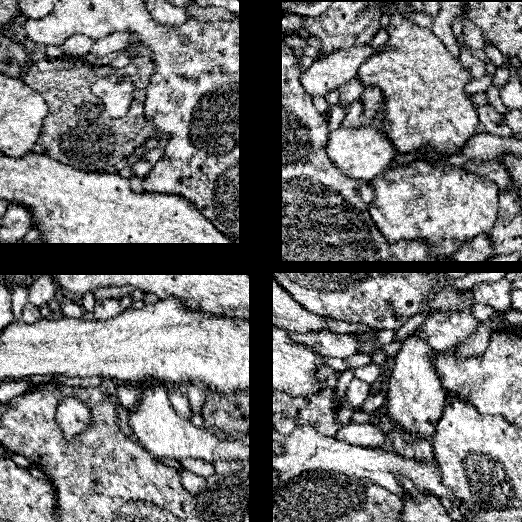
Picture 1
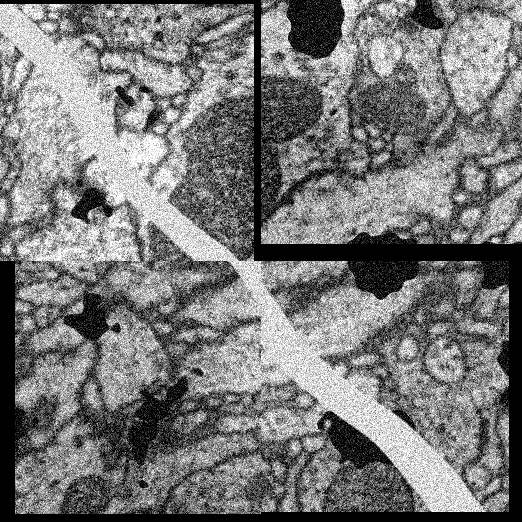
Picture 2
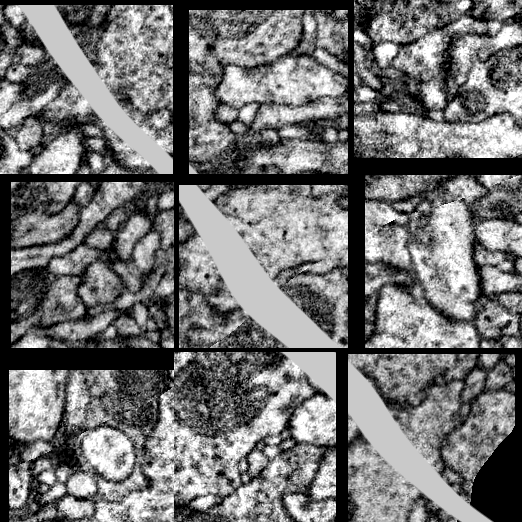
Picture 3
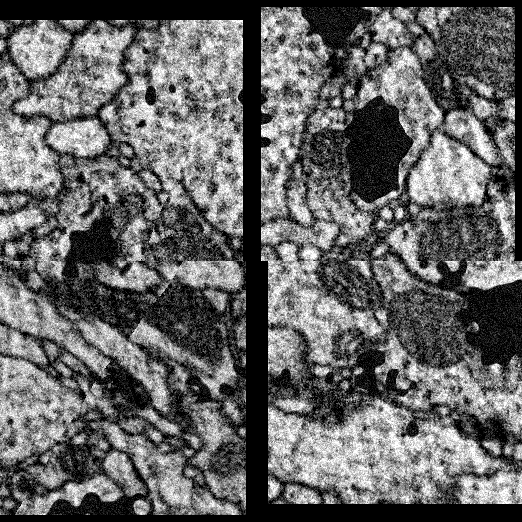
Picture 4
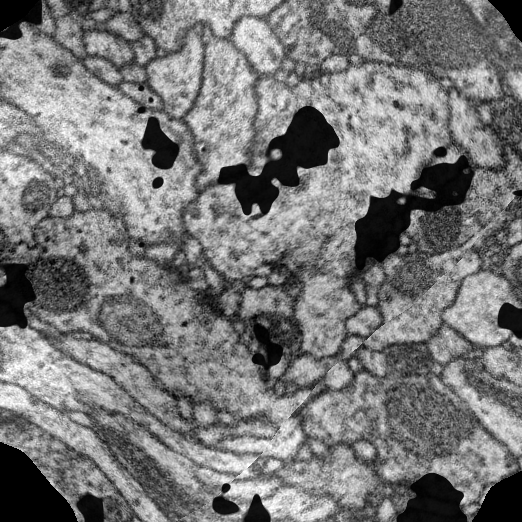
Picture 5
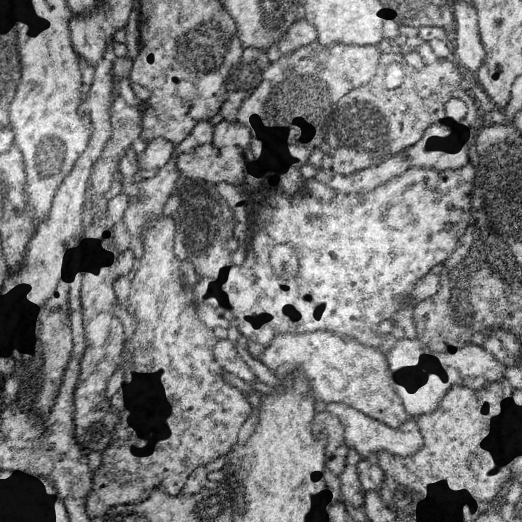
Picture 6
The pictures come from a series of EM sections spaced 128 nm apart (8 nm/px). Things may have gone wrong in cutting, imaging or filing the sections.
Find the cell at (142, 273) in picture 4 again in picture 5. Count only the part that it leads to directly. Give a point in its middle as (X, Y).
(83, 439)

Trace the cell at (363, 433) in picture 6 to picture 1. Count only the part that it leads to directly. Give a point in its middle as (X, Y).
(415, 398)

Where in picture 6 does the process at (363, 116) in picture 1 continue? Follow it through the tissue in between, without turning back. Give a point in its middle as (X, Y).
(508, 270)

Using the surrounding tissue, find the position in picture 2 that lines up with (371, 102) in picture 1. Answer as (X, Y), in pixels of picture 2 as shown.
(131, 116)

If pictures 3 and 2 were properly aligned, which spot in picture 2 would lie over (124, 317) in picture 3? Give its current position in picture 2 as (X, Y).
(413, 146)

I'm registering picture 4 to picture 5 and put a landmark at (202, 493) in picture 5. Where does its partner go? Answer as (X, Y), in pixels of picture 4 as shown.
(101, 328)

